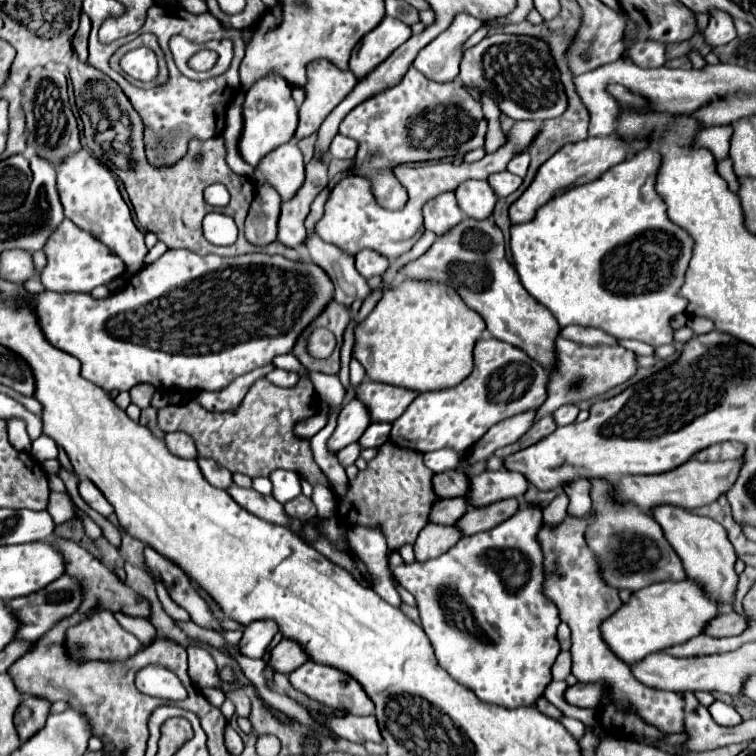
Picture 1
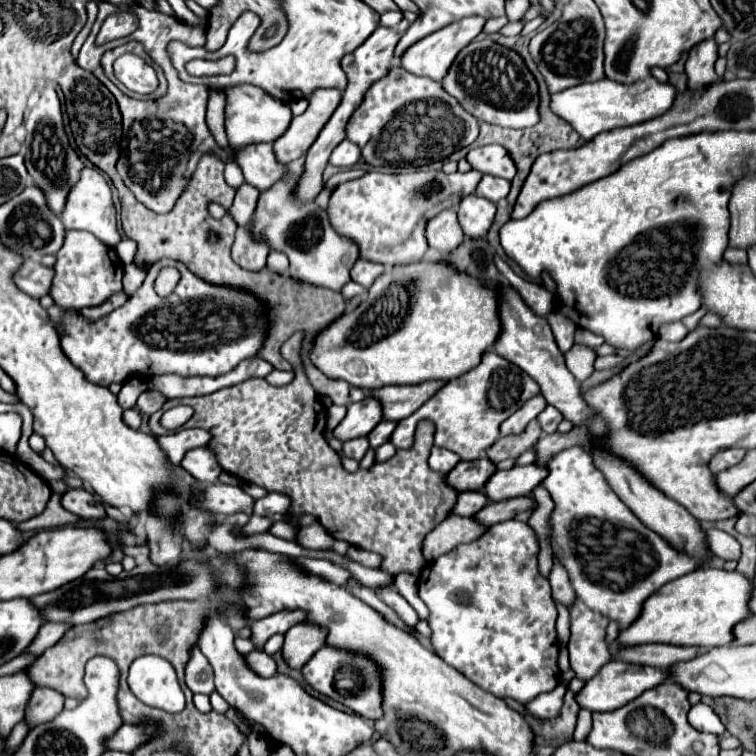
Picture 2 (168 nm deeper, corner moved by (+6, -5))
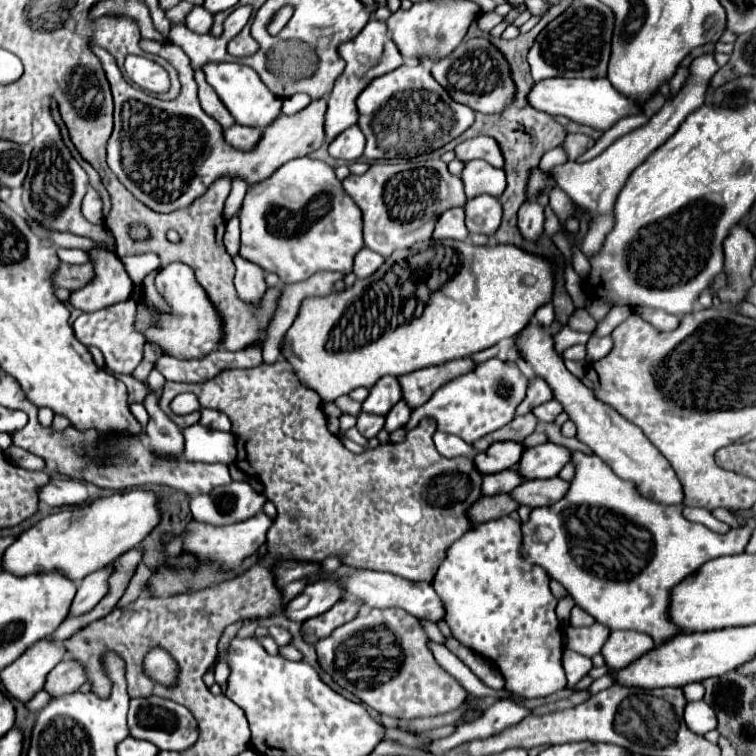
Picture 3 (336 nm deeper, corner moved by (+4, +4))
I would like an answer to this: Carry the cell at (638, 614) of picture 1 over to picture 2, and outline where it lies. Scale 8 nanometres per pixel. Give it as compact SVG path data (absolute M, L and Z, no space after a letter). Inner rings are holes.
M700 567L660 587L644 603L640 617L626 631L620 631L616 645L670 643L706 649L730 645L734 627L752 615L748 607L752 591L754 591L752 579L738 571L726 571L720 567Z

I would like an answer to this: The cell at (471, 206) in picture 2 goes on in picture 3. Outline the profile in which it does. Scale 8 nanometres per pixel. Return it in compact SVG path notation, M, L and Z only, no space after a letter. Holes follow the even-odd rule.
M488 194L470 198L466 202L464 210L466 210L466 226L472 234L492 236L496 232L496 226L500 226L502 206L496 198L488 196Z

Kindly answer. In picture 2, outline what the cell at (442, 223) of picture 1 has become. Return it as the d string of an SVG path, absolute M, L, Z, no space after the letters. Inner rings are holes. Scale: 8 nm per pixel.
M446 209L434 219L430 219L430 223L426 225L426 237L428 237L428 245L434 251L438 251L442 257L450 255L464 241L462 229L456 219L456 211Z

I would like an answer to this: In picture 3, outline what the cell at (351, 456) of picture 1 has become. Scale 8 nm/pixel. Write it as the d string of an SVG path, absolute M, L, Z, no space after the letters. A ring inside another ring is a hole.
M358 414L356 428L360 430L362 436L374 438L384 426L384 416L372 416L372 414Z

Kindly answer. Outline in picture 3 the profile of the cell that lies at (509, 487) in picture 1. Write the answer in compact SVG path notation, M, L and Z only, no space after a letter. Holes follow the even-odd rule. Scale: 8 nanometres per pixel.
M552 442L528 448L522 452L522 458L518 462L518 474L524 480L554 478L564 468L564 464L568 464L568 454L570 450Z

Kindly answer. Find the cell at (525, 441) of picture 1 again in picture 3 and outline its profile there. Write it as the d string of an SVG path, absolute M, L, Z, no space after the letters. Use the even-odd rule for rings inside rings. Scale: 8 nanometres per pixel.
M530 412L530 414L524 414L524 416L516 416L510 424L506 424L504 428L480 438L480 442L474 444L476 452L480 450L486 450L490 444L494 442L506 442L506 440L512 440L512 442L522 442L526 436L530 436L534 430L536 430L536 416Z

